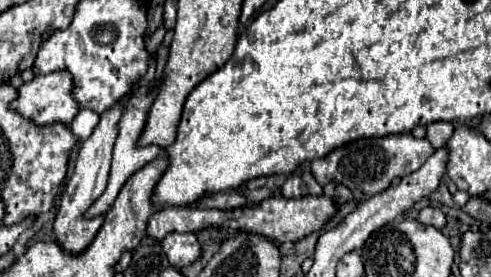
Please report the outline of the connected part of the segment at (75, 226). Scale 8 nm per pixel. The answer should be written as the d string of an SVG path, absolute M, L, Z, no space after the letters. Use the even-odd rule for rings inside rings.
M122 102L114 104L110 110L100 114L100 122L98 122L96 130L80 146L74 174L70 176L70 180L66 184L66 192L60 200L60 210L54 220L54 240L66 254L84 252L104 222L102 216L86 220L84 210L88 210L88 206L104 192L104 186L108 182L108 170L110 170L110 160L112 160L112 142L116 140L116 122L120 120L120 114L122 114Z

